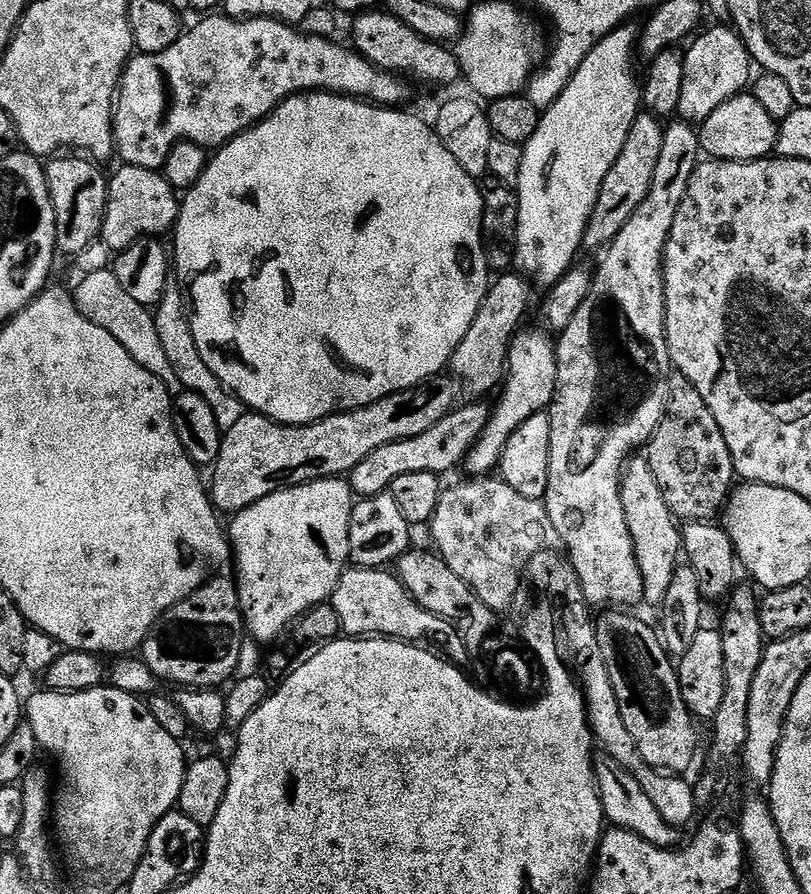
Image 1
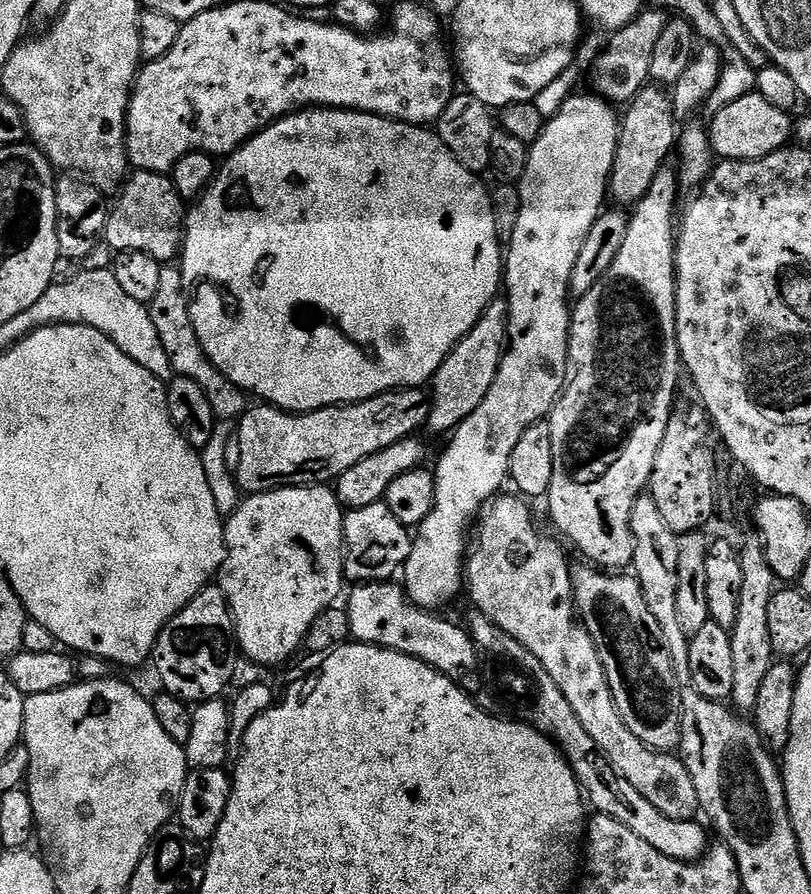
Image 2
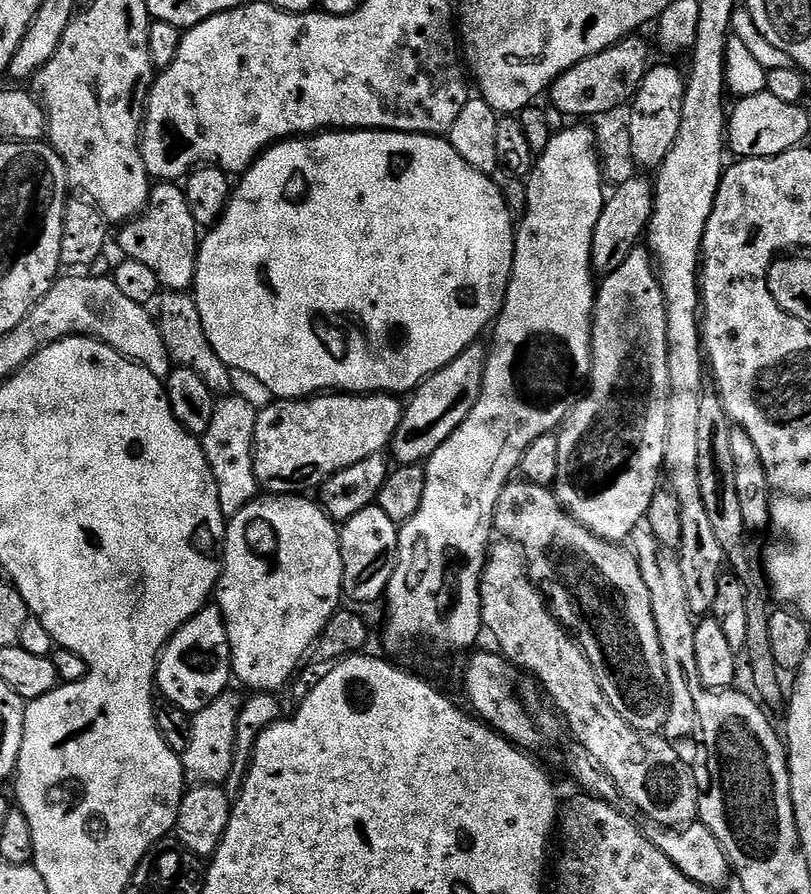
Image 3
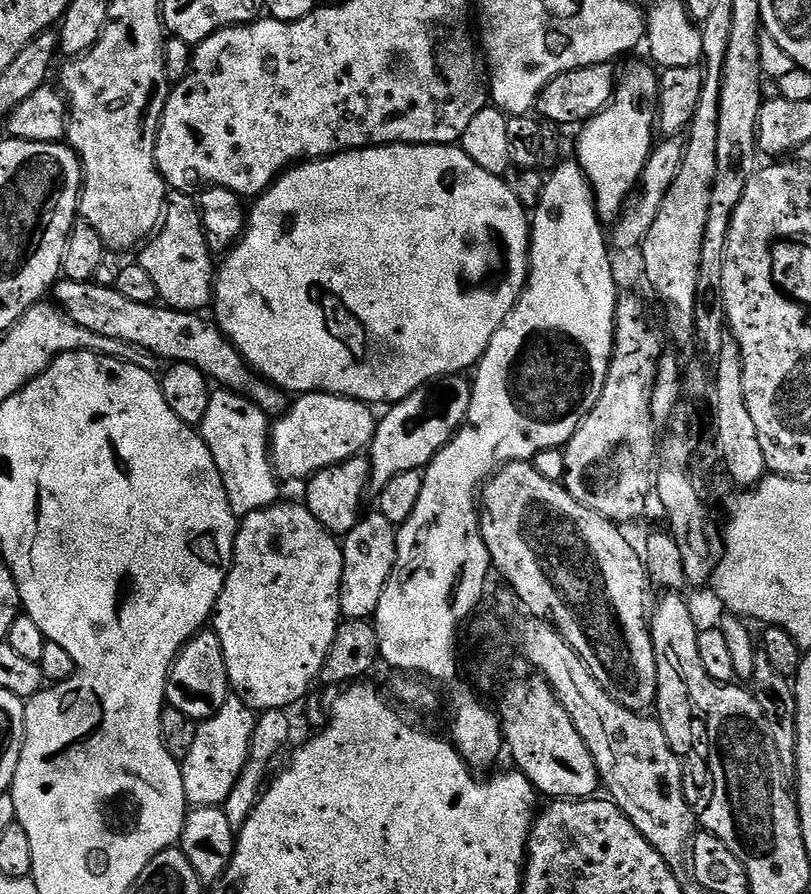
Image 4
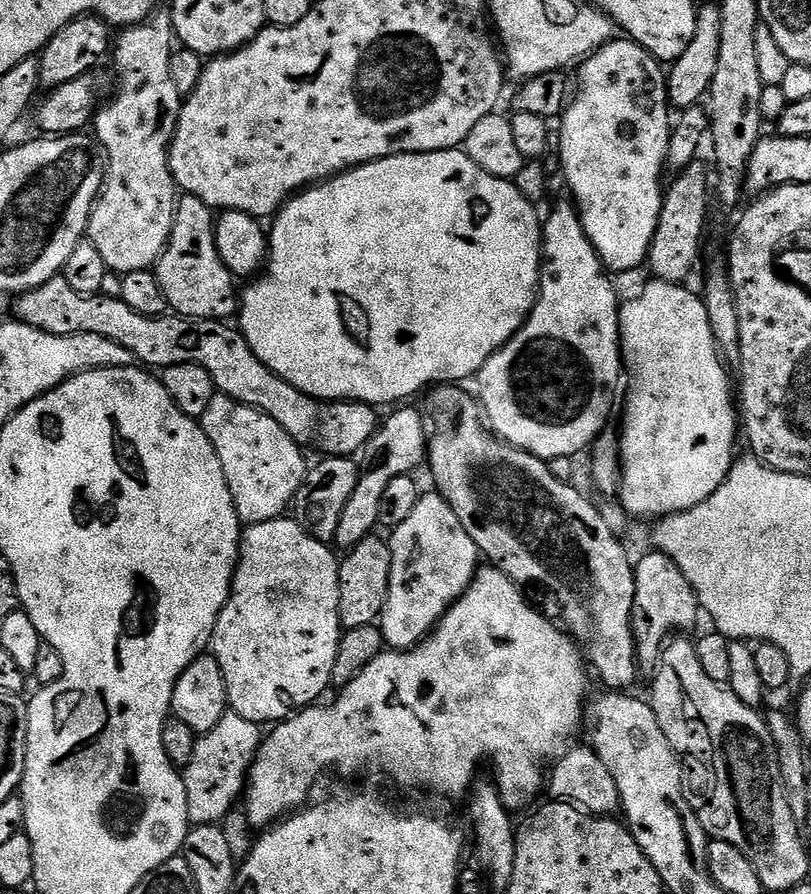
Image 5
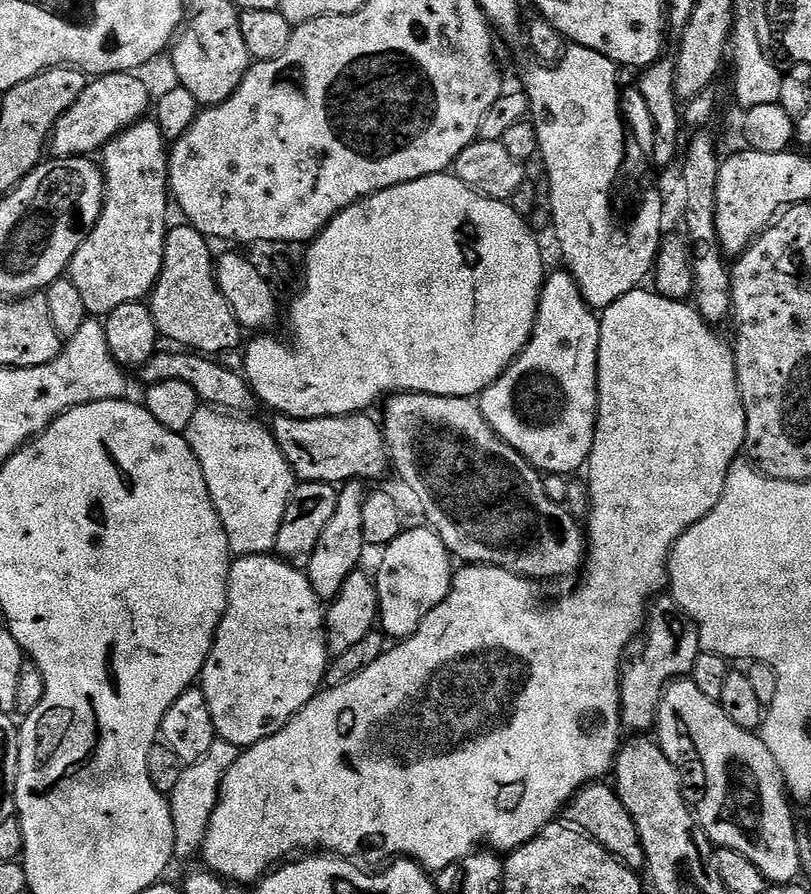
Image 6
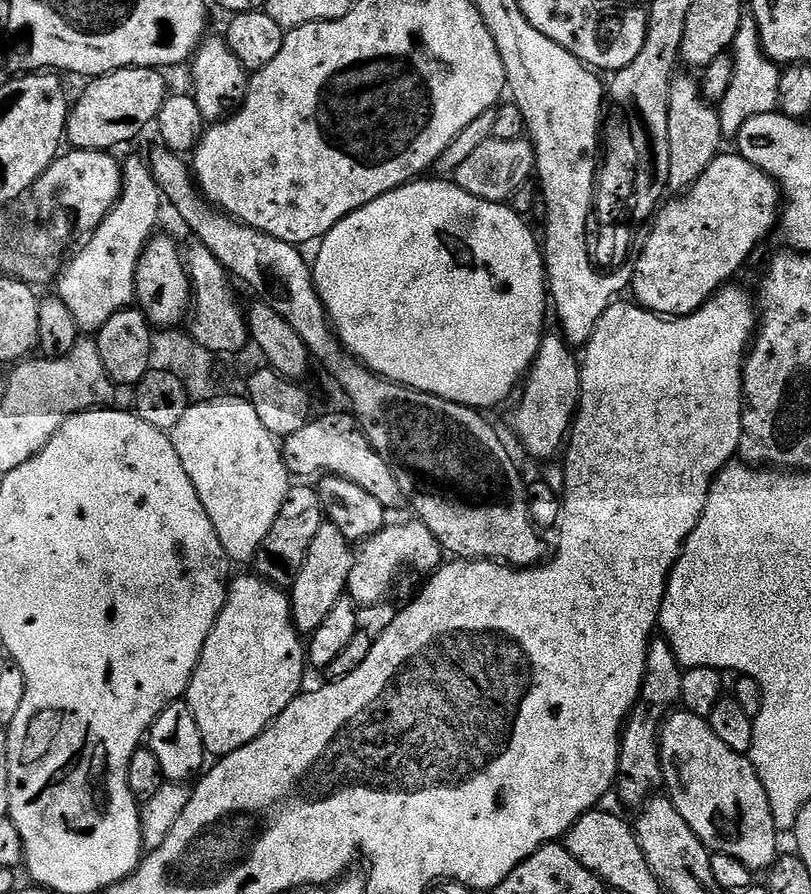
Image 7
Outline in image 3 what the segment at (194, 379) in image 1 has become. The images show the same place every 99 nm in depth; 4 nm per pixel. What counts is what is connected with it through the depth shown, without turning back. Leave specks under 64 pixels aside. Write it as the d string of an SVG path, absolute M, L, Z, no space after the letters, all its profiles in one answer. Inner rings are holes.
M185 292L163 293L159 299L160 310L156 312L157 321L163 341L166 342L167 352L177 367L192 369L208 386L213 395L231 395L234 391L234 374L231 369L222 362L218 354L209 344L202 327L201 314L198 311L196 299Z

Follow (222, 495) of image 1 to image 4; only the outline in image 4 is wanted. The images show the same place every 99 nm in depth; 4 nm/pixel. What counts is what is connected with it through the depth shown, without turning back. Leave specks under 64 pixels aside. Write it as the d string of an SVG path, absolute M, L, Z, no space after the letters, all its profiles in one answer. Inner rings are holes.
M305 392L297 395L288 405L282 416L275 417L270 428L270 451L272 469L281 481L307 481L316 472L326 470L338 462L346 462L351 456L361 455L371 445L378 416L369 405L361 400L351 400L348 396L335 396L329 392Z

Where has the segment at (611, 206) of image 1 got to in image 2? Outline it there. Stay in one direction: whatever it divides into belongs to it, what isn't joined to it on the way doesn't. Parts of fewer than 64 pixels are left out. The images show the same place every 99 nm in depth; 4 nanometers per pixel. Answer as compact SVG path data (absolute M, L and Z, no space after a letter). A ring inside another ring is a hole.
M646 86L639 92L635 98L627 105L626 111L620 120L620 140L616 144L616 157L612 167L612 179L610 181L611 199L616 199L620 206L635 206L639 200L650 190L651 182L654 181L655 175L658 174L661 167L669 163L668 155L673 155L674 149L678 144L678 117L672 97L663 87Z

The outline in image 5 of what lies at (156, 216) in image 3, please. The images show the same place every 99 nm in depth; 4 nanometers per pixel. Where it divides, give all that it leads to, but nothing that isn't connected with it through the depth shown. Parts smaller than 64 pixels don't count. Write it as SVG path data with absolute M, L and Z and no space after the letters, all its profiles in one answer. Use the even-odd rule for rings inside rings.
M181 195L168 244L154 265L157 282L169 309L175 315L195 320L231 321L238 312L238 288L231 270L223 264L215 246L213 209L202 198Z

